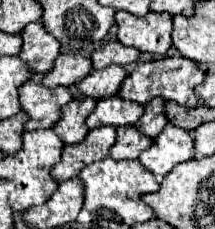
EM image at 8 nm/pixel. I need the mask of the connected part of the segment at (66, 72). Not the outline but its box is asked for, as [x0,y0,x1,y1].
[42,54,92,88]

